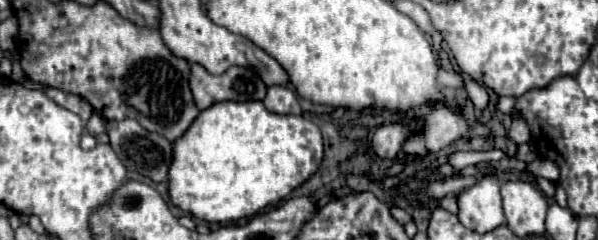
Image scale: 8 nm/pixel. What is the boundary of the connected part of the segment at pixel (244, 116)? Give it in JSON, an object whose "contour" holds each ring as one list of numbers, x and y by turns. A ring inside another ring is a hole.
{"contour":[[221,102,203,110,189,132,173,144,173,168,169,168,169,196,183,212,205,222,235,222,279,204,291,190,309,180,323,162,323,140,319,128,303,116,281,116,269,112,263,102]]}

